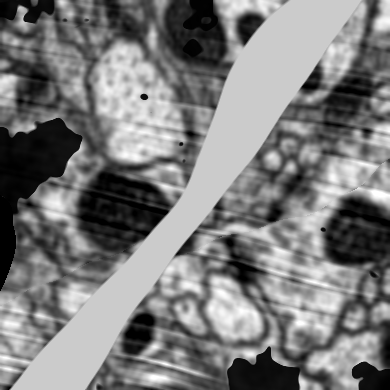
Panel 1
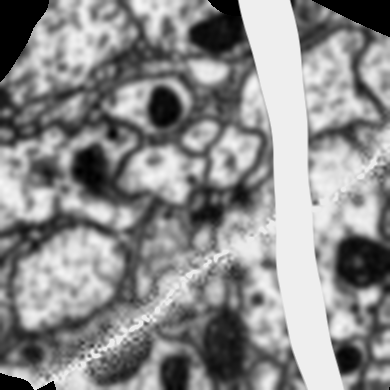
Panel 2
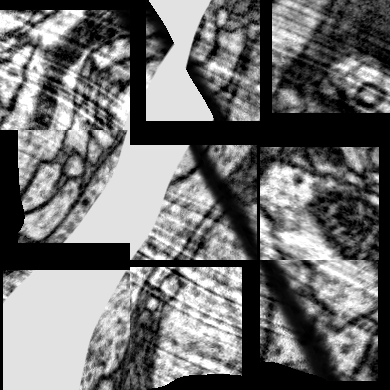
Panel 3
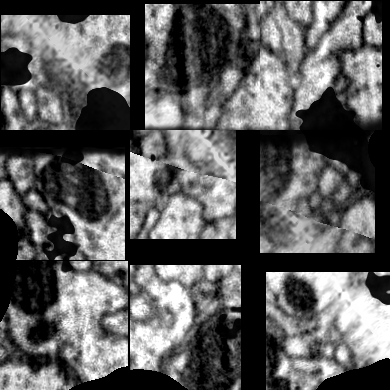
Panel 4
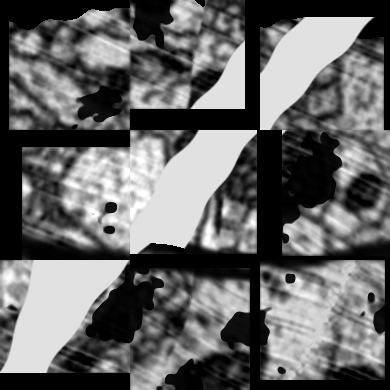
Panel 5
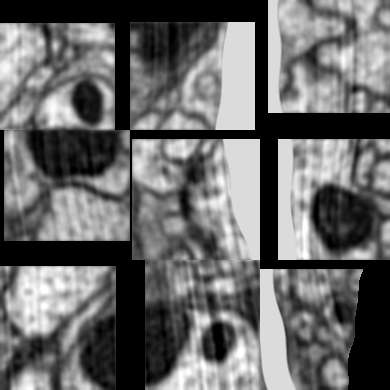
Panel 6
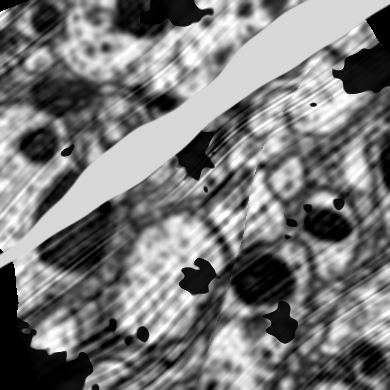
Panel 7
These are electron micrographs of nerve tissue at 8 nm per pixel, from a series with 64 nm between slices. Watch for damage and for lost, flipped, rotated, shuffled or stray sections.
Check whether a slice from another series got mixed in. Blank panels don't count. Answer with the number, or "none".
3

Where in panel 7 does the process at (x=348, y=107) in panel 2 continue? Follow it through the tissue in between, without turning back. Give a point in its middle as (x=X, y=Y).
(x=327, y=91)

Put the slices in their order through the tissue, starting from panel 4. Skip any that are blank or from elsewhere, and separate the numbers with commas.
4, 5, 6, 1, 7, 2

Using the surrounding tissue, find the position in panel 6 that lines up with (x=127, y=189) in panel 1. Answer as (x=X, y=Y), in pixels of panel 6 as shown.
(x=74, y=164)

